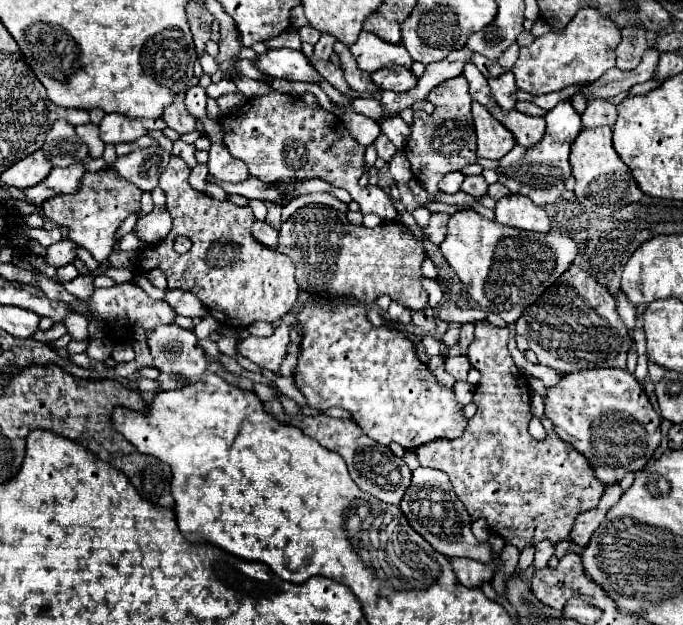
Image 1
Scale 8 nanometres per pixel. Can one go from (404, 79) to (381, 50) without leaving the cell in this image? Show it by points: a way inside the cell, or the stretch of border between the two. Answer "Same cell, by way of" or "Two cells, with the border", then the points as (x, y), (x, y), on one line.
Two cells, with the border (370, 74), (374, 73), (377, 69), (386, 67), (387, 65), (400, 65), (401, 67), (405, 67), (405, 69), (411, 70)

